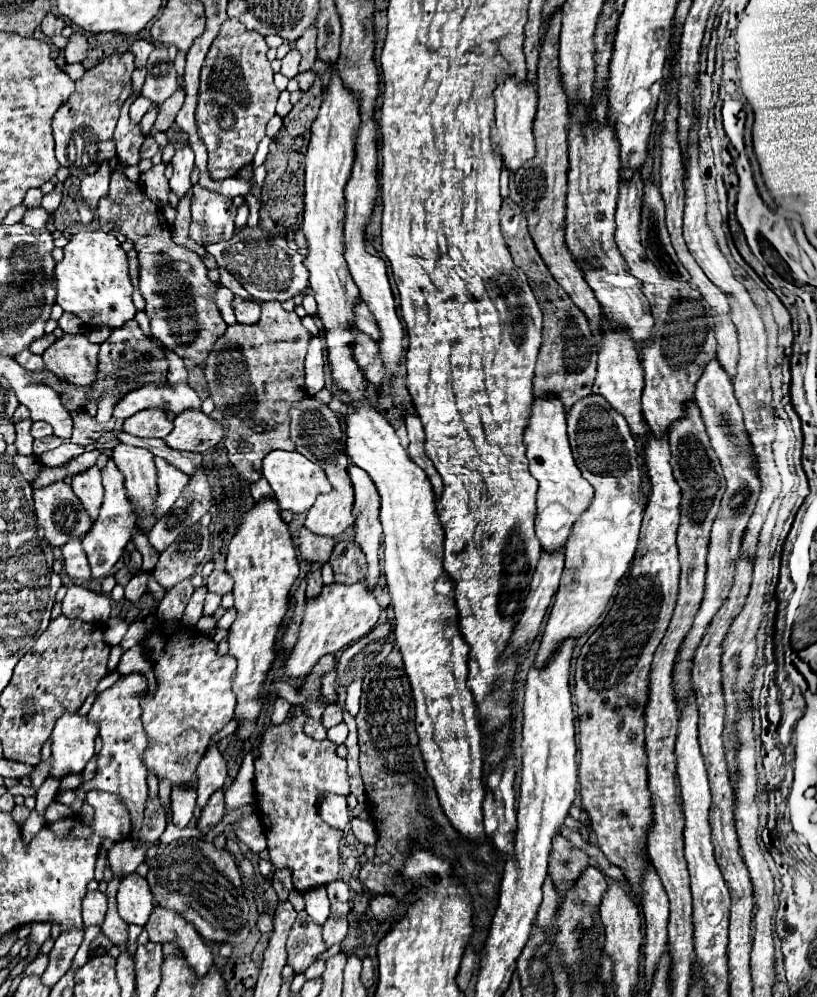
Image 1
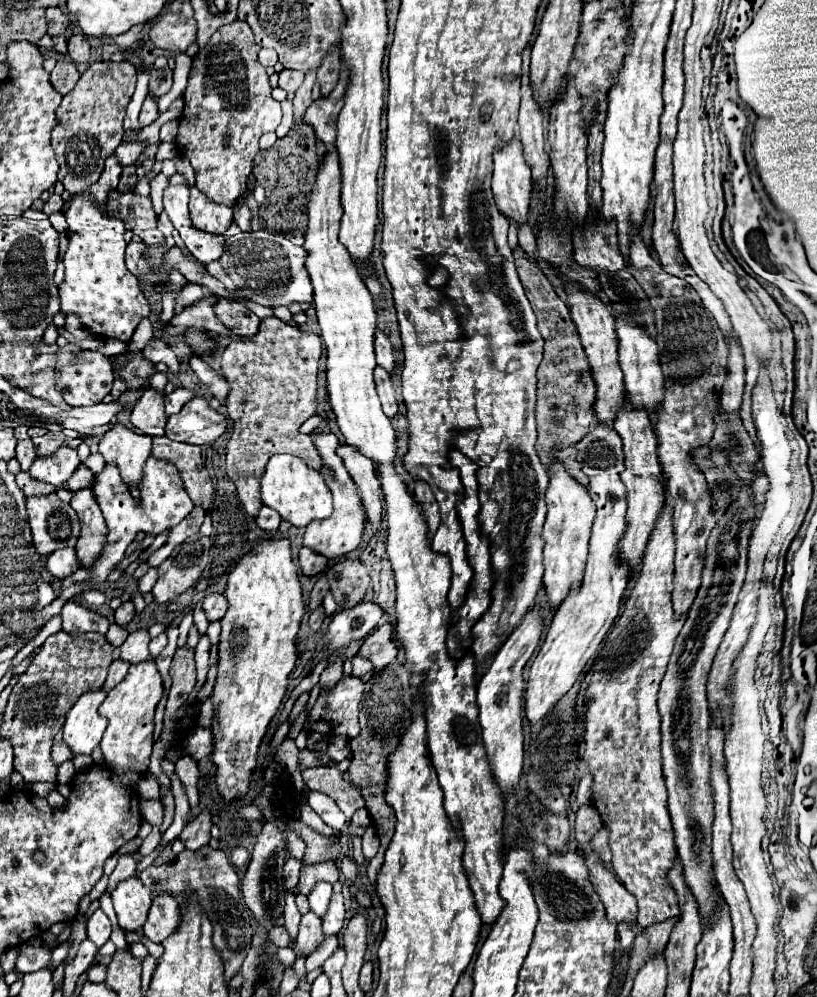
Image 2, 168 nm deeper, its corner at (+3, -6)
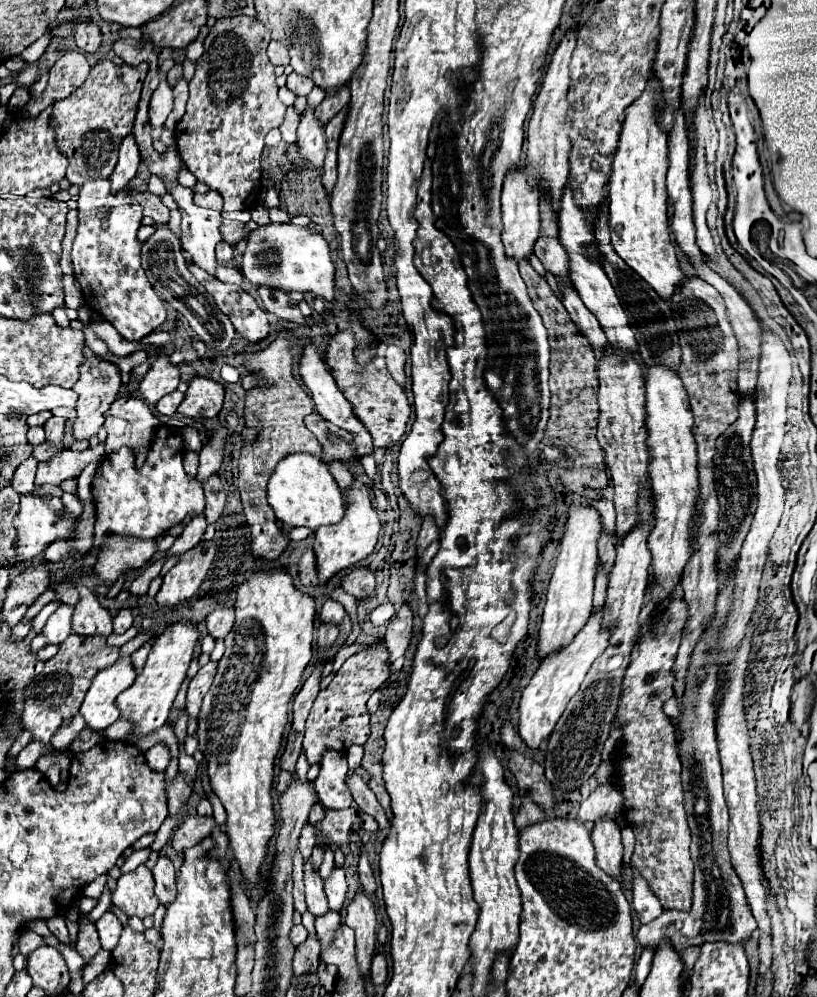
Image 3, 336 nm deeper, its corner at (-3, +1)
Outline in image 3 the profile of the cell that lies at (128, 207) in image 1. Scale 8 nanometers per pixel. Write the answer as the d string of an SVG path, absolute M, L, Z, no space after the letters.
M131 191L131 197L137 199L143 207L143 215L149 215L155 219L157 225L161 223L167 223L169 221L169 209L163 205L161 197L145 191L145 193L137 193L137 191Z

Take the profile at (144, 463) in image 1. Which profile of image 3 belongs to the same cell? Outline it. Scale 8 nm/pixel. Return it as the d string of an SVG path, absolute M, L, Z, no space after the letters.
M117 397L113 405L105 411L105 429L109 433L105 441L107 453L115 447L131 447L135 453L151 443L159 419L151 413L149 405L137 397Z

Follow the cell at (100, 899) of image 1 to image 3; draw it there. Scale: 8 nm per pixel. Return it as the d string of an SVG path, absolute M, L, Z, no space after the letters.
M107 911L95 925L97 925L97 931L99 931L101 947L107 949L107 951L115 949L115 945L119 941L119 935L121 935L121 929L123 929L119 919L111 911Z

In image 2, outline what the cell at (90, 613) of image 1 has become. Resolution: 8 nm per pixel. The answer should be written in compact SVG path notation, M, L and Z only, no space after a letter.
M67 602L61 610L63 630L71 636L79 636L83 632L99 632L105 634L109 628L109 620L93 610L87 610L75 602Z

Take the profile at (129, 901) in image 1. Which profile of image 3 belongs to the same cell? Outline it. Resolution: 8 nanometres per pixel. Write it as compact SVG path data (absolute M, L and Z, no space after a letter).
M139 865L135 871L125 873L117 879L113 905L117 905L125 915L139 919L155 913L159 901L153 893L153 875L145 865Z

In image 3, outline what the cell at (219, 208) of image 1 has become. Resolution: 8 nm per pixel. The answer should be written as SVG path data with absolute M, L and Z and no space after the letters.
M209 191L209 193L205 193L205 195L195 193L195 205L221 211L221 209L223 209L223 197L219 197L219 193L215 193L215 191Z

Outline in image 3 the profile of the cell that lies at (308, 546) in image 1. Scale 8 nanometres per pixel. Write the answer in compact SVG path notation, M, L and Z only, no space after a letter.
M309 549L301 561L299 561L299 579L305 587L309 585L317 585L319 579L317 579L317 569L315 569L315 553Z

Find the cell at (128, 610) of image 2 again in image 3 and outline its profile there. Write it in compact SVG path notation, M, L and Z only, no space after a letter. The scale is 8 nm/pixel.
M121 609L117 617L113 619L113 633L125 633L133 625L133 613L131 609Z

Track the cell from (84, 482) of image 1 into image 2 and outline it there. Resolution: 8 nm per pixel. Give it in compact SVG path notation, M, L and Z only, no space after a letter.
M83 488L83 490L75 492L71 506L75 508L75 512L81 520L81 536L79 536L79 542L75 548L77 548L81 566L89 566L105 544L107 526L105 526L101 508L99 508L91 488Z

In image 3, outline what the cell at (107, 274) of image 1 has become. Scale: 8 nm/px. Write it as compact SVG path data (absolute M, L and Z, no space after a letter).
M91 179L87 181L79 191L79 227L77 237L73 241L73 267L75 267L75 279L81 285L85 305L103 315L127 341L141 341L145 335L153 333L159 325L165 321L165 307L151 283L147 281L147 275L141 267L141 243L137 241L137 231L141 227L141 205L129 197L127 189L121 189L119 193L111 193L109 179Z

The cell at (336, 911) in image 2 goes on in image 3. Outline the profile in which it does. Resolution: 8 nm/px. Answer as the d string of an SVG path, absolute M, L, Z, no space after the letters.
M333 867L331 875L325 881L325 893L329 901L329 909L339 911L345 903L345 893L347 893L347 881L345 881L345 871L341 867Z

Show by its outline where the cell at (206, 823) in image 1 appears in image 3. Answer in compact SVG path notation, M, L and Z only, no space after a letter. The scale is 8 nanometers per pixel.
M187 815L181 825L175 829L173 835L173 849L175 853L183 853L187 847L197 845L199 841L203 841L205 837L211 835L215 827L215 819L213 817L201 817L201 815Z

